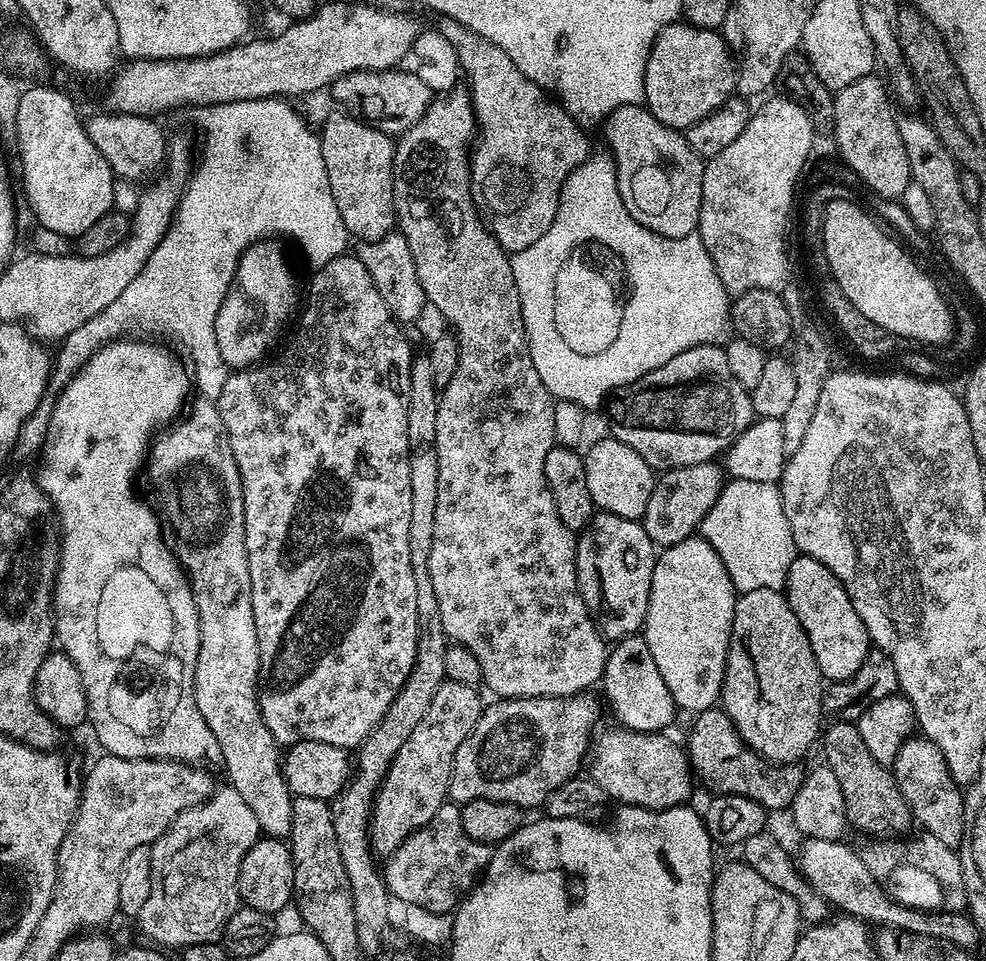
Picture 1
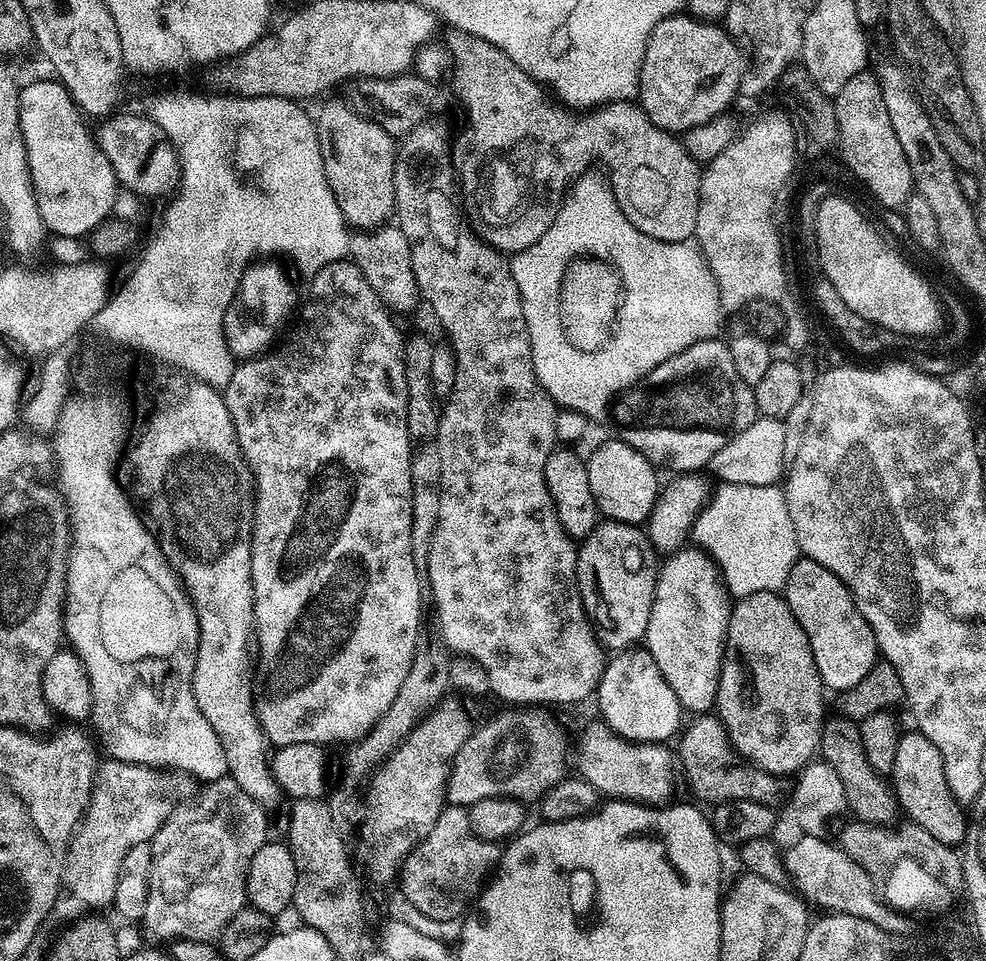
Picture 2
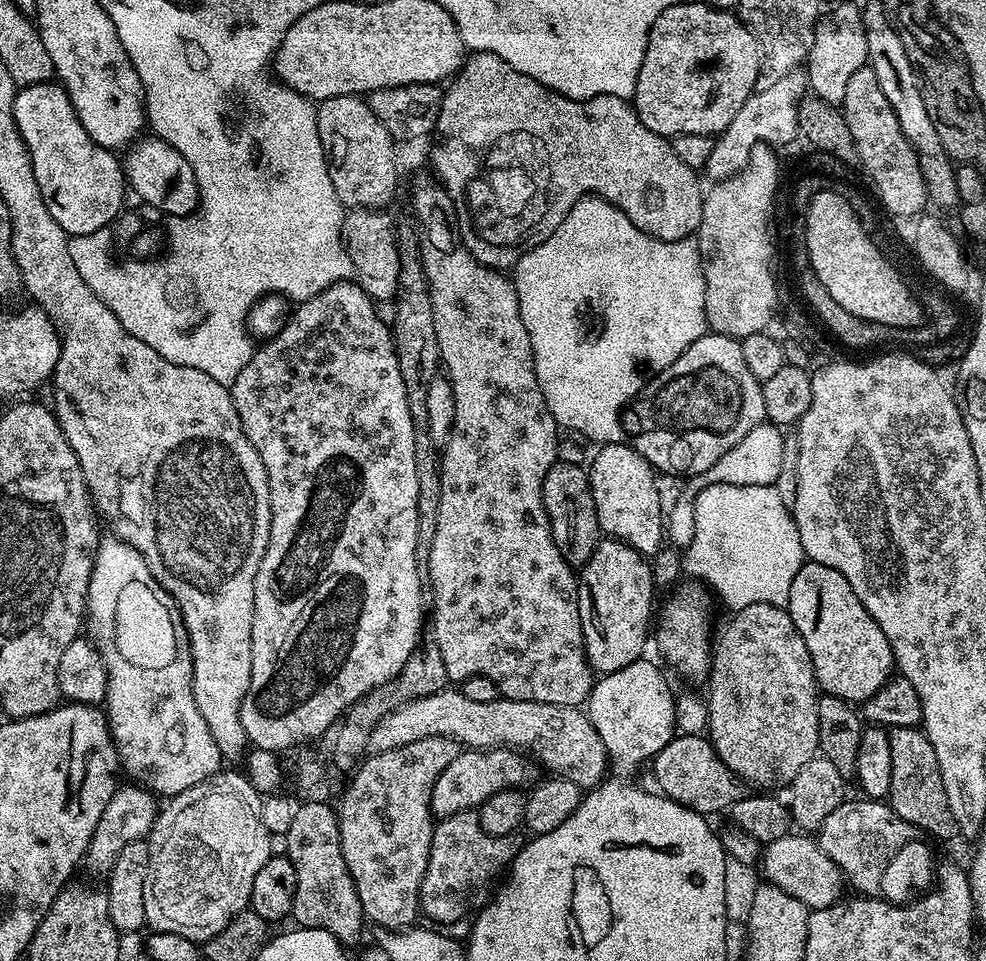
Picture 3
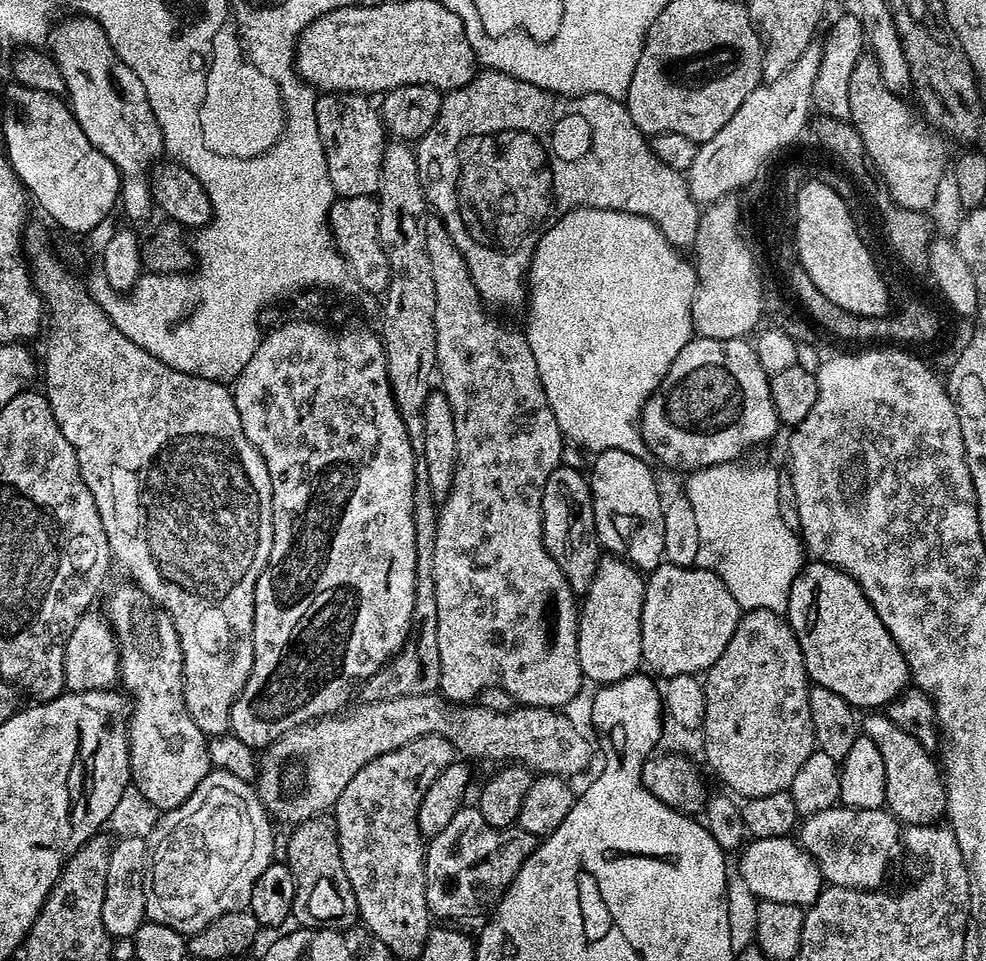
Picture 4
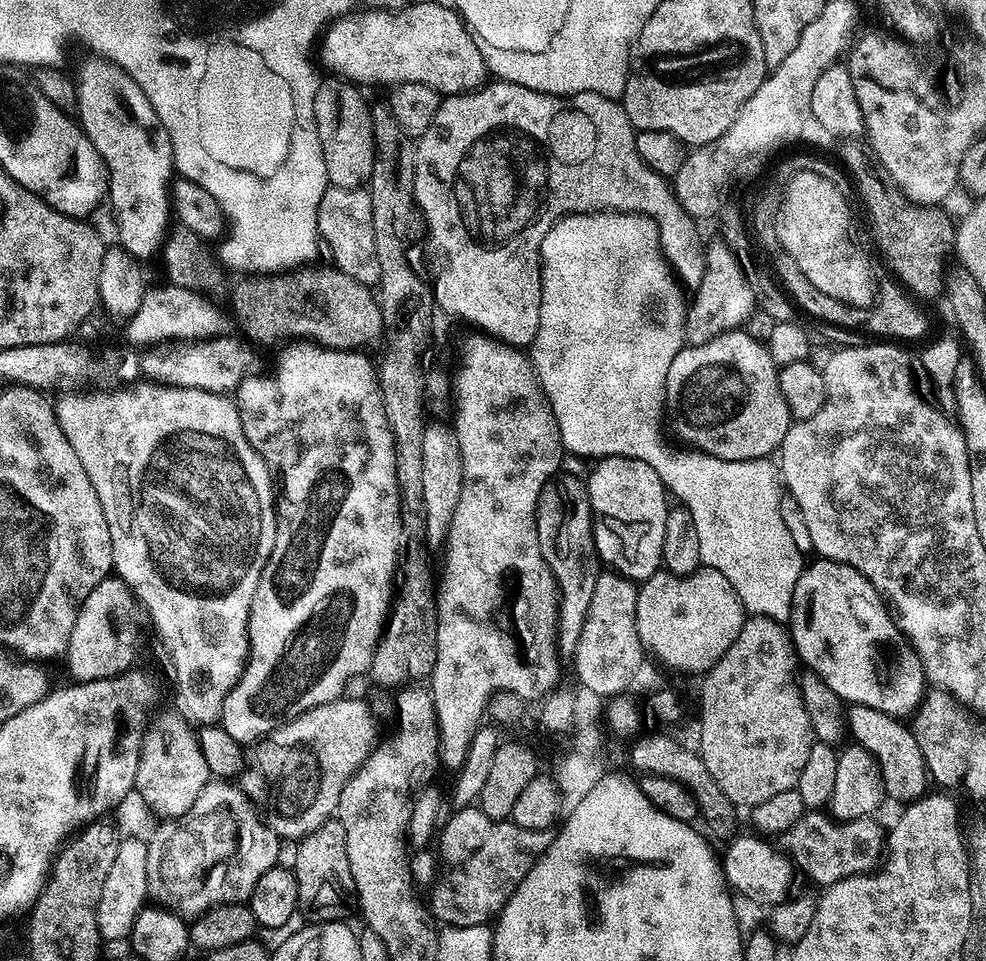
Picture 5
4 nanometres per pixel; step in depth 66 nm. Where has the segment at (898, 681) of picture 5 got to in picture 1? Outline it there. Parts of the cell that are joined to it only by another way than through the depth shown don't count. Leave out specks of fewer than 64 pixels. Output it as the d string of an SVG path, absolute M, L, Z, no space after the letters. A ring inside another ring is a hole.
M798 554L790 562L784 588L794 614L798 614L798 622L806 630L806 638L810 638L810 650L818 658L820 675L828 682L849 680L866 662L870 641L866 626L858 618L858 610L854 610L840 579L822 562Z

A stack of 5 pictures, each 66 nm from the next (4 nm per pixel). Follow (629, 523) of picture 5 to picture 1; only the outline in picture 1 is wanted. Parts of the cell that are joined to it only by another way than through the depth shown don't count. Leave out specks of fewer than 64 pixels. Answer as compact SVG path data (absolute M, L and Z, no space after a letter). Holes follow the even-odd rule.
M611 438L590 445L588 452L583 453L583 458L586 466L586 487L589 488L590 498L597 509L618 514L622 518L640 520L658 479L657 473L646 462L646 458L642 458L638 450Z

